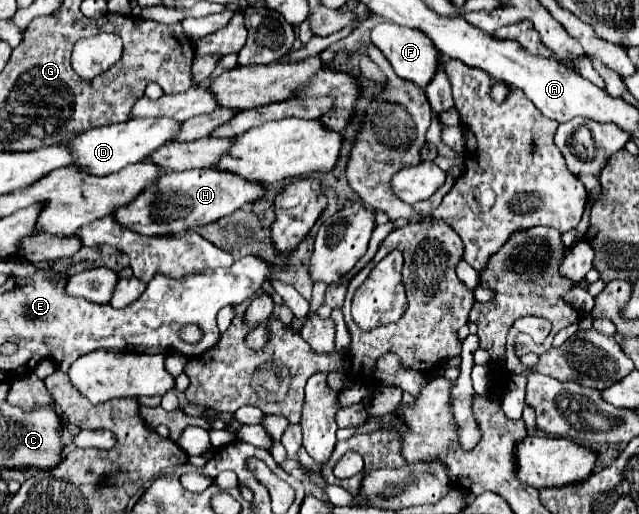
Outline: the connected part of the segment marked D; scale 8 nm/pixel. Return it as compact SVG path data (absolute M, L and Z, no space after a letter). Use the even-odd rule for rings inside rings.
M139 117L139 119L129 119L107 127L95 127L93 131L85 131L83 135L77 135L77 139L71 139L69 145L75 151L77 167L93 175L109 175L121 171L127 165L145 161L153 151L173 141L179 135L181 125L183 123L169 117Z

